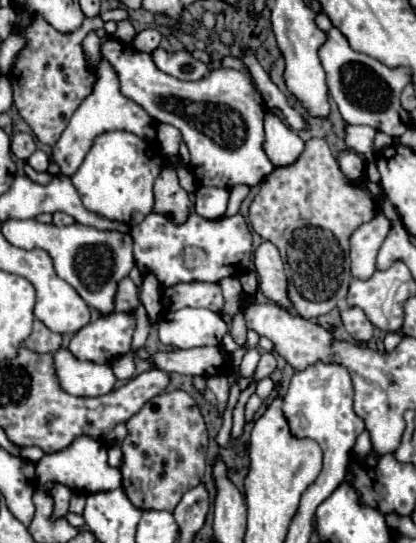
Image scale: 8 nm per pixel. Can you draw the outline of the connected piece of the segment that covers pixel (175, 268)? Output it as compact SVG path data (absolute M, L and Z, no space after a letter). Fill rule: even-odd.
M192 211L184 225L174 225L164 215L150 213L140 225L130 231L134 239L134 257L142 273L152 271L162 287L184 281L218 283L224 277L240 275L250 267L252 233L240 213L228 219L208 221Z

